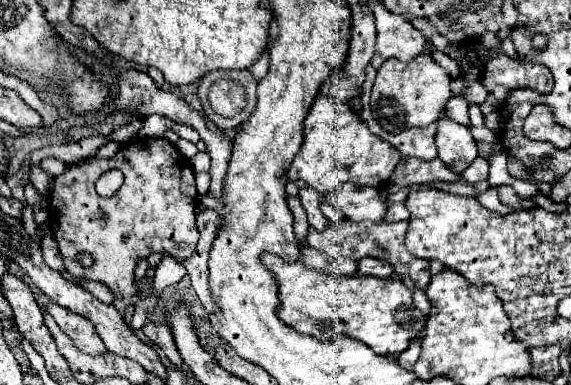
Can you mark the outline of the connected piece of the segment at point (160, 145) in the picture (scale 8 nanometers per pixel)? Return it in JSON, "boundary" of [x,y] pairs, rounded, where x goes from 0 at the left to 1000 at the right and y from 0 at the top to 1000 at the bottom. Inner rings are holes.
{"boundary":[[[236,356],[191,413],[152,408],[121,429],[110,455],[93,465],[82,543],[89,558],[89,574],[86,574],[89,605],[103,631],[117,704],[128,719],[184,735],[187,745],[194,745],[201,771],[229,771],[240,761],[233,704],[247,673],[261,668],[264,657],[285,657],[285,652],[310,673],[331,673],[331,662],[342,652],[345,621],[349,621],[345,579],[342,579],[342,538],[345,538],[345,486],[342,486],[342,455],[331,413],[317,403],[313,387],[292,361]],[[191,439],[215,444],[219,470],[198,512],[184,517],[170,506],[166,470]],[[145,657],[156,657],[163,668],[159,694],[142,688],[138,668]]]}

